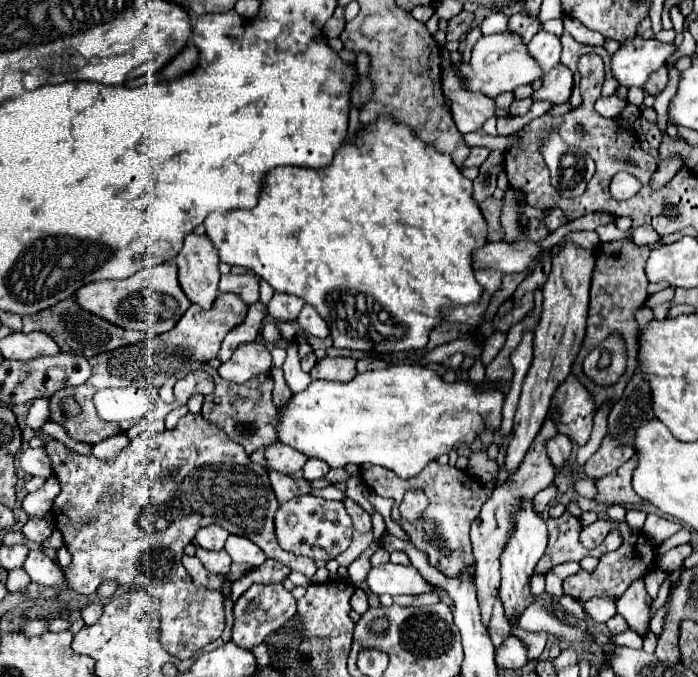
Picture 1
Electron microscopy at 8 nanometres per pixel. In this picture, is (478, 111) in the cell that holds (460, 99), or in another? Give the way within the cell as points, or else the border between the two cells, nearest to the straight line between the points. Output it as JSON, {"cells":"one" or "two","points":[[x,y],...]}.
{"cells":"one","points":[[471,105]]}

